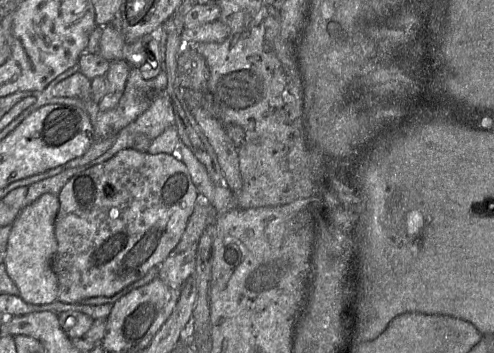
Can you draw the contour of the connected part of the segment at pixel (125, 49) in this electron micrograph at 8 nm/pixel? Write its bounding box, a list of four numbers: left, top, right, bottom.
[98,25,145,69]

